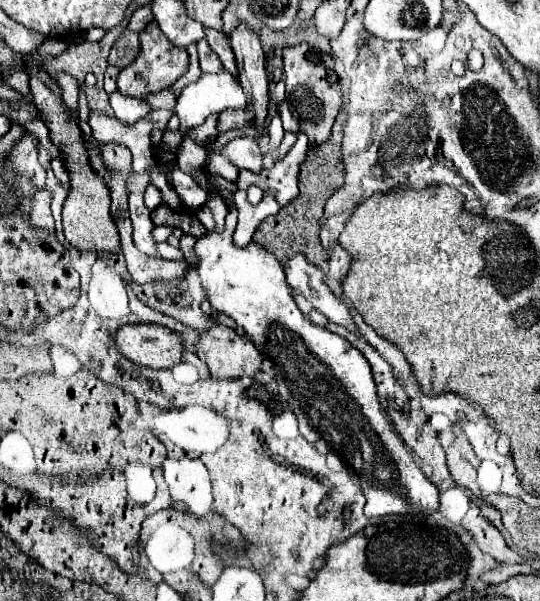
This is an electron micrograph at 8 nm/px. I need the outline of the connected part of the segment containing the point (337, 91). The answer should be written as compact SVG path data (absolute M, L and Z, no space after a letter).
M306 43L282 49L286 103L294 119L300 123L300 133L308 135L312 145L328 139L330 129L342 109L342 79L334 73L334 59L328 53L316 51Z

